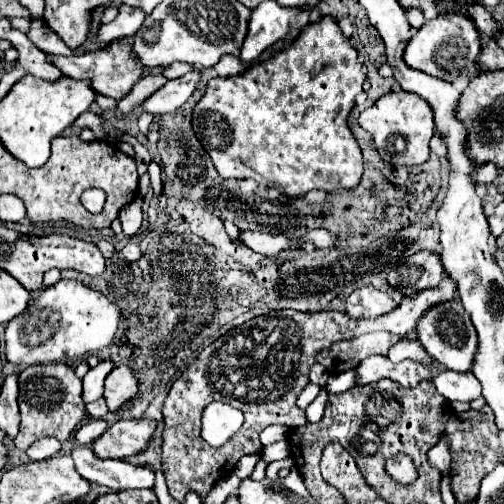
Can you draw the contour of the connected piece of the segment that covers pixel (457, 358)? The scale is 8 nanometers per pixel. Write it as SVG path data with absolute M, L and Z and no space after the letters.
M449 300L445 304L429 308L429 312L425 312L425 316L421 316L421 320L417 322L415 330L417 330L417 340L423 344L427 354L439 360L445 368L457 372L471 370L471 362L477 350L477 332L471 324L469 314L461 308L457 300Z

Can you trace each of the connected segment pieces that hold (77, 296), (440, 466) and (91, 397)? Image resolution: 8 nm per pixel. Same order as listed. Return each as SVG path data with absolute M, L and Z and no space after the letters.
M59 280L45 288L23 314L7 324L5 356L17 366L77 360L113 344L121 320L121 308L101 292L79 280Z
M441 440L439 444L435 444L431 450L429 450L429 464L433 468L437 468L441 472L441 476L449 476L449 462L451 462L451 456L449 456L449 442L447 440Z
M99 362L83 376L83 400L95 402L103 396L103 380L111 372L113 362Z

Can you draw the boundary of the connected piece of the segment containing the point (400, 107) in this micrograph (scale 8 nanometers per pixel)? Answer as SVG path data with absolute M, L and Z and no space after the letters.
M403 90L389 92L381 96L371 108L361 112L359 126L373 136L379 154L389 164L415 166L415 164L423 164L429 158L429 140L435 134L433 110L429 108L429 104L425 104L425 100L421 100L421 96L413 96Z

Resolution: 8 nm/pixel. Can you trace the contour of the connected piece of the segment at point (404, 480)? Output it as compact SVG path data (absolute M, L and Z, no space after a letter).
M395 456L387 462L387 472L393 480L397 480L399 484L411 484L415 478L417 478L417 472L415 472L415 466L411 462L409 456Z

